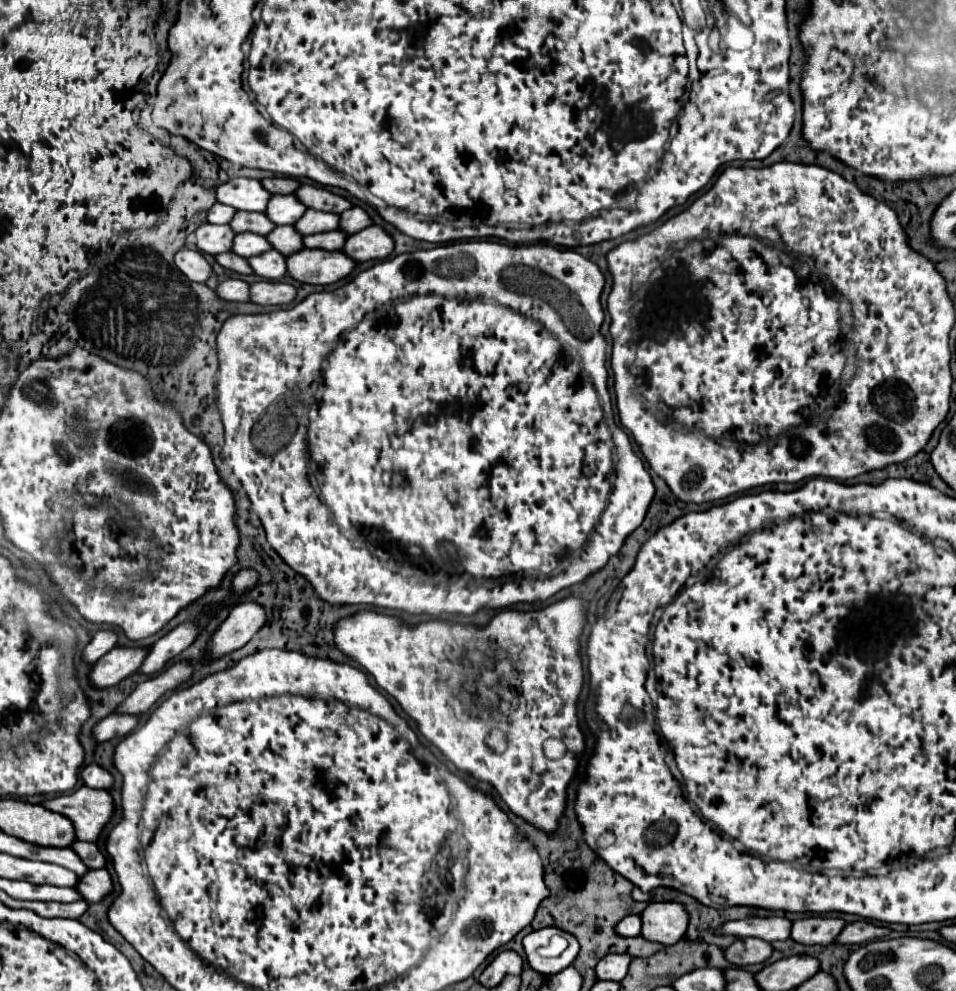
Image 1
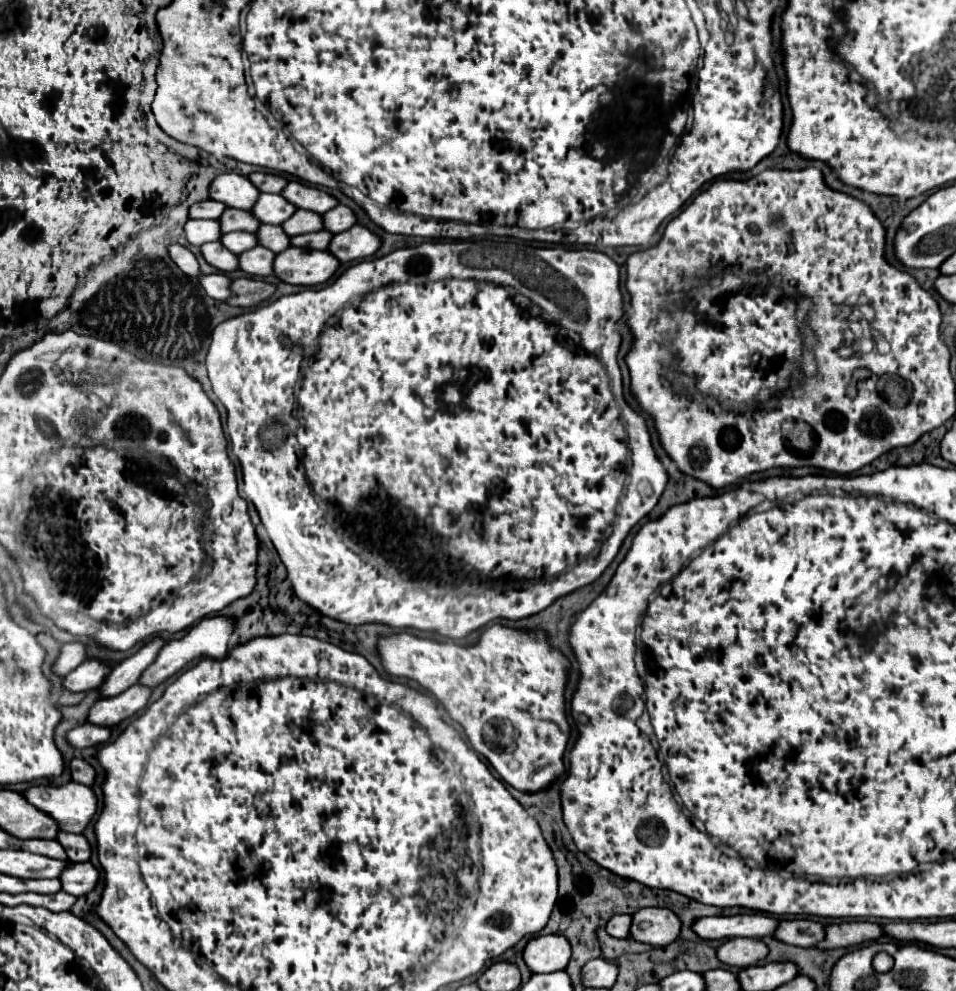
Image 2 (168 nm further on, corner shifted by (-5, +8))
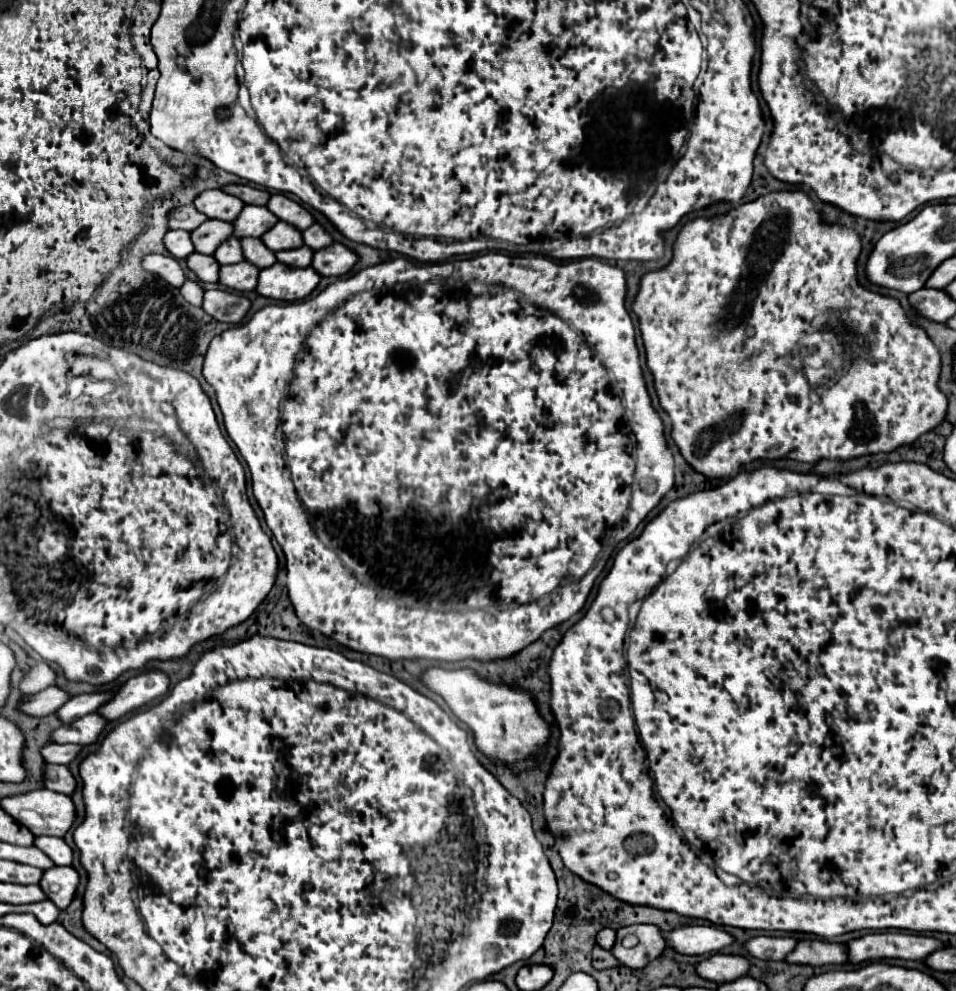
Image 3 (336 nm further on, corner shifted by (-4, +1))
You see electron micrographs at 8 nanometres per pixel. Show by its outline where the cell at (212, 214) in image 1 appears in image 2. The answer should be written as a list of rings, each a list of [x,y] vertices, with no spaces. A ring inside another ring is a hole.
[[[203,200],[203,202],[197,202],[189,208],[189,218],[213,218],[213,220],[219,220],[223,210],[227,206],[223,202],[215,202],[215,200]]]

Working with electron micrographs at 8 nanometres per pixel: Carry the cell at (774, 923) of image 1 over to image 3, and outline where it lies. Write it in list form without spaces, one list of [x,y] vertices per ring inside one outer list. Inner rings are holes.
[[[680,927],[670,933],[662,933],[668,947],[672,947],[680,955],[704,955],[716,953],[722,947],[734,941],[732,935],[716,929],[716,927]]]

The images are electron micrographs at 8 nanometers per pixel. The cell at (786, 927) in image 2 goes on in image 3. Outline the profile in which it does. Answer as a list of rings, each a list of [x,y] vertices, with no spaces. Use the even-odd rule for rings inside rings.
[[[758,935],[752,937],[744,943],[744,949],[756,957],[756,959],[764,959],[764,961],[782,961],[786,957],[786,953],[790,953],[796,945],[796,939],[790,937],[766,937],[766,935]]]

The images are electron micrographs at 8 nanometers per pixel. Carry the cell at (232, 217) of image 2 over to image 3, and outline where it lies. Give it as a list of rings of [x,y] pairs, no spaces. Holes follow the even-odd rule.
[[[206,221],[198,229],[190,231],[190,239],[196,253],[212,255],[218,243],[230,237],[230,223],[226,221]]]

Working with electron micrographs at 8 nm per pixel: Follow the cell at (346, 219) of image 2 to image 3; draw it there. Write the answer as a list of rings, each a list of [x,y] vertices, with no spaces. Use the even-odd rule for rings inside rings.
[[[312,225],[308,229],[302,231],[302,239],[304,239],[304,245],[310,247],[312,251],[318,251],[318,249],[324,249],[328,245],[332,245],[332,237],[328,231],[324,231],[320,225]]]

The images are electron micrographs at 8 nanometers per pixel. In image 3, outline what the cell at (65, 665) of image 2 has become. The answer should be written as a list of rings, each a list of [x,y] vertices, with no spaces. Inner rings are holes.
[[[38,663],[20,681],[20,691],[24,695],[34,695],[34,693],[50,687],[52,683],[54,683],[54,671],[46,663]]]

